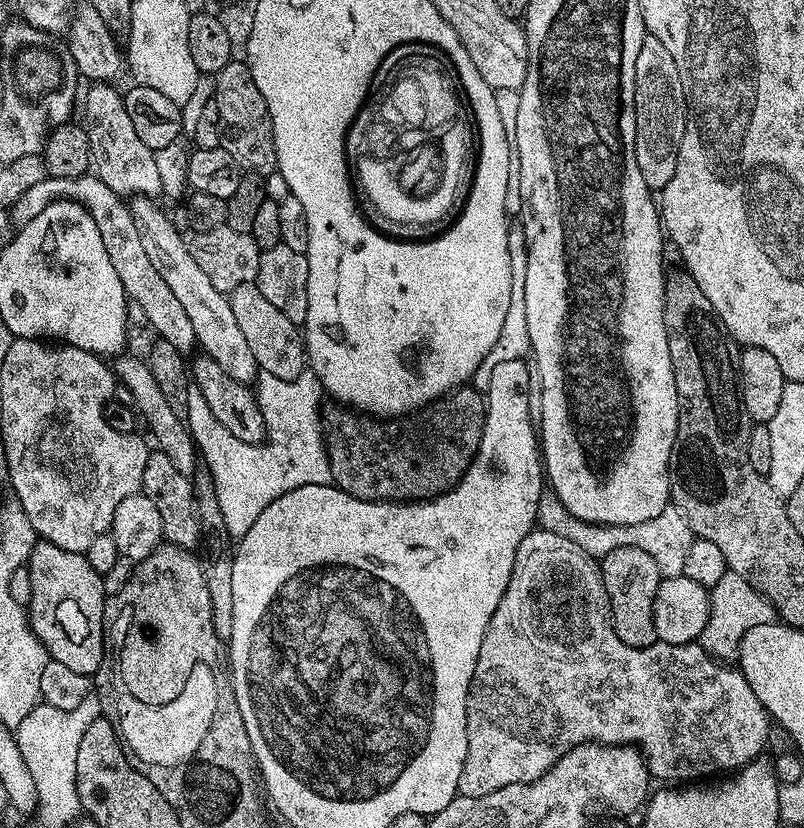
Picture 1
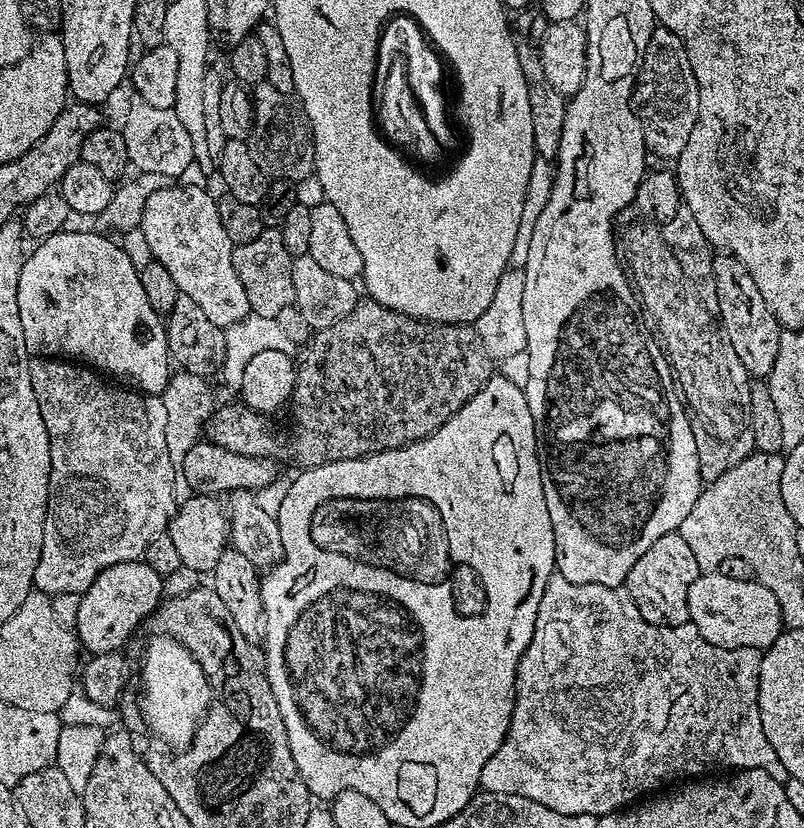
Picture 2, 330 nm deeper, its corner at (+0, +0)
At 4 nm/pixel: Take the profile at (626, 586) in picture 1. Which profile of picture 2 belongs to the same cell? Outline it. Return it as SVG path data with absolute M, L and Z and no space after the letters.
M679 531L666 534L634 562L626 581L630 598L634 598L634 606L654 626L673 628L689 623L688 599L690 586L702 575L698 566L698 558L694 558L694 550L686 543L686 538L680 536Z

